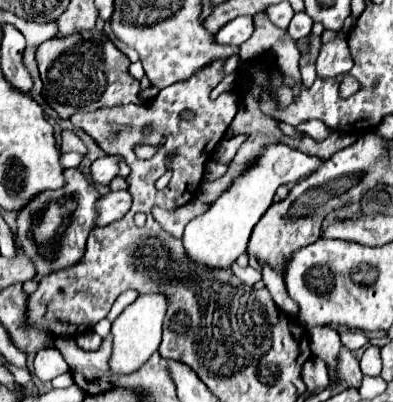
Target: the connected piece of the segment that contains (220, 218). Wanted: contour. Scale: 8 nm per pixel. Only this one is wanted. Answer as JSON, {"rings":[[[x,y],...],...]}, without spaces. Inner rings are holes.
{"rings":[[[272,144],[266,152],[256,160],[256,164],[244,172],[234,186],[230,186],[210,208],[194,218],[182,236],[184,252],[190,262],[206,266],[206,268],[230,268],[240,254],[244,254],[248,246],[248,238],[256,222],[272,204],[274,192],[284,182],[298,182],[304,176],[310,176],[322,166],[322,158],[304,154],[286,144]]]}

